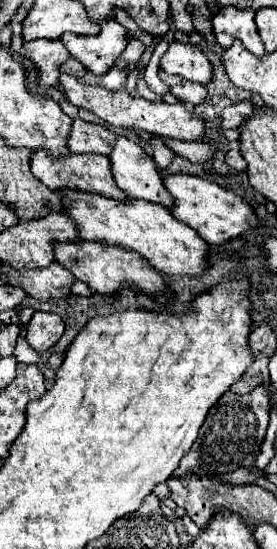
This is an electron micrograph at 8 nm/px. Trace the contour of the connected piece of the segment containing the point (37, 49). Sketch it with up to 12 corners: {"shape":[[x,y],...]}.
{"shape":[[28,41],[20,55],[38,69],[40,87],[56,85],[70,57],[58,41]]}

